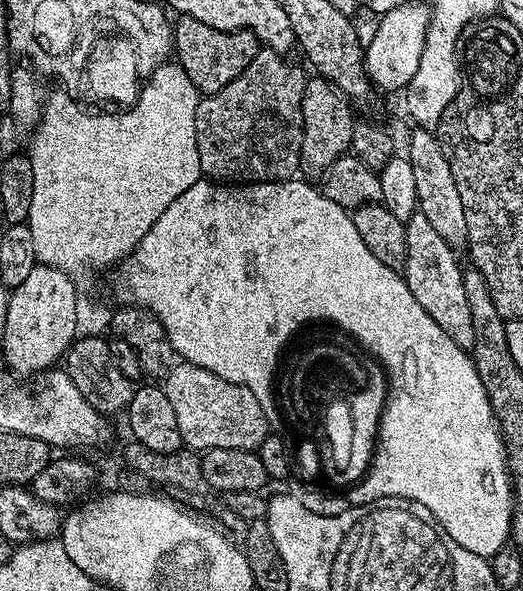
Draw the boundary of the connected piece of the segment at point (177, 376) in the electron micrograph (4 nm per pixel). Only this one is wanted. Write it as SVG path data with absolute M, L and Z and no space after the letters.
M177 362L163 377L162 387L166 398L170 398L170 406L174 406L174 415L178 417L178 430L189 449L233 448L250 452L259 449L262 441L270 435L265 405L261 397L255 392L246 390L246 386L226 382L226 378L218 378L218 374L210 374L210 370L202 370L193 364Z

